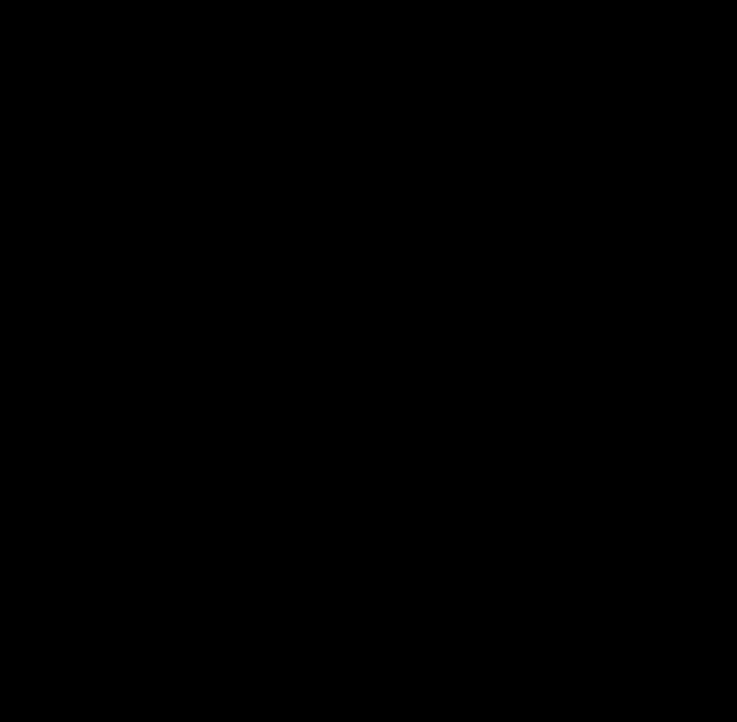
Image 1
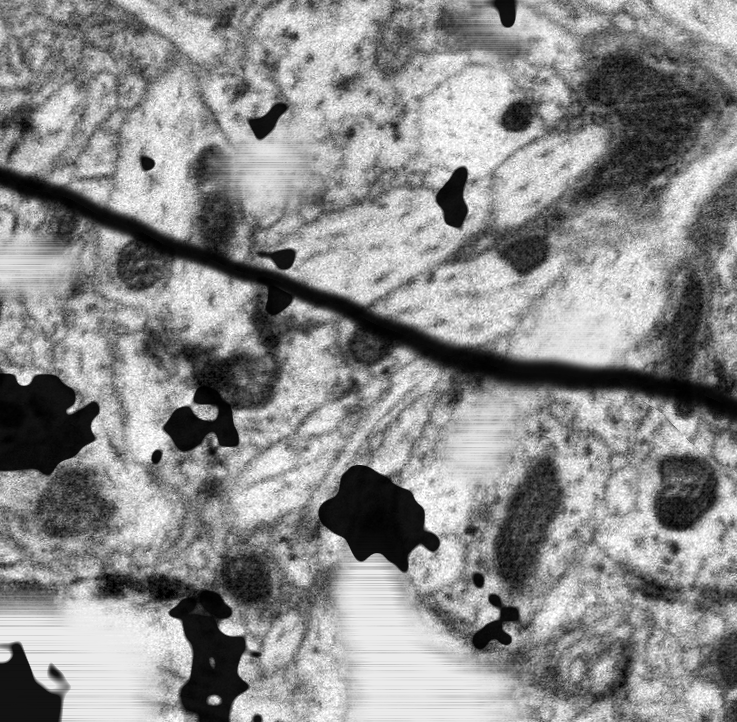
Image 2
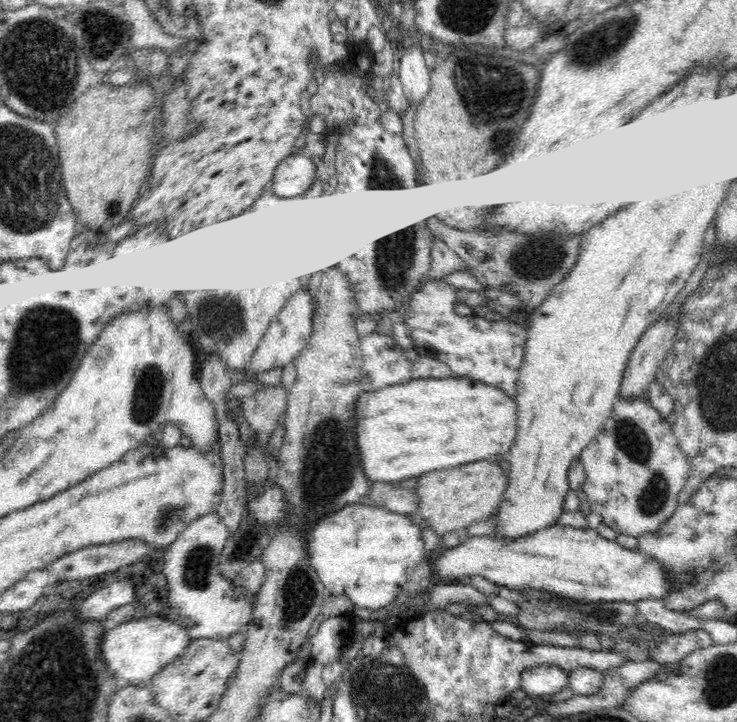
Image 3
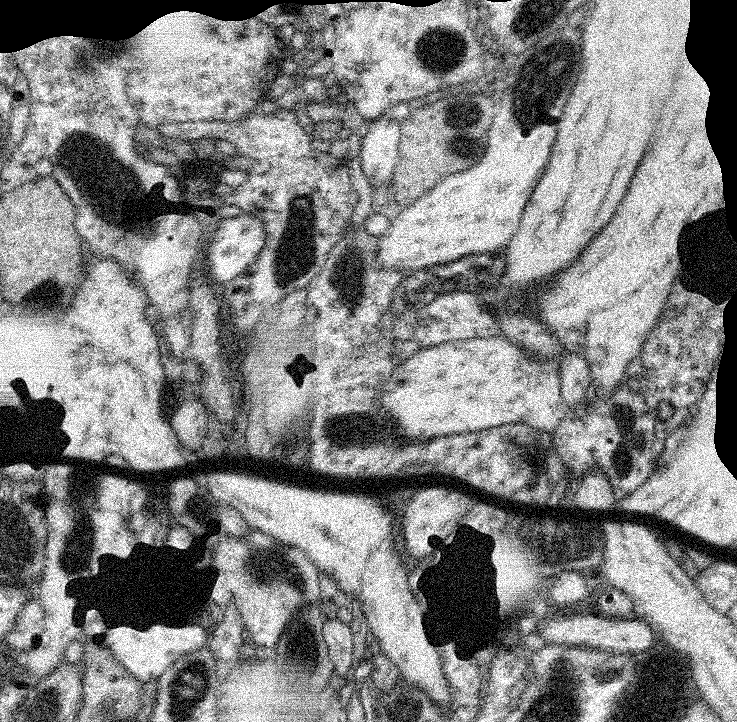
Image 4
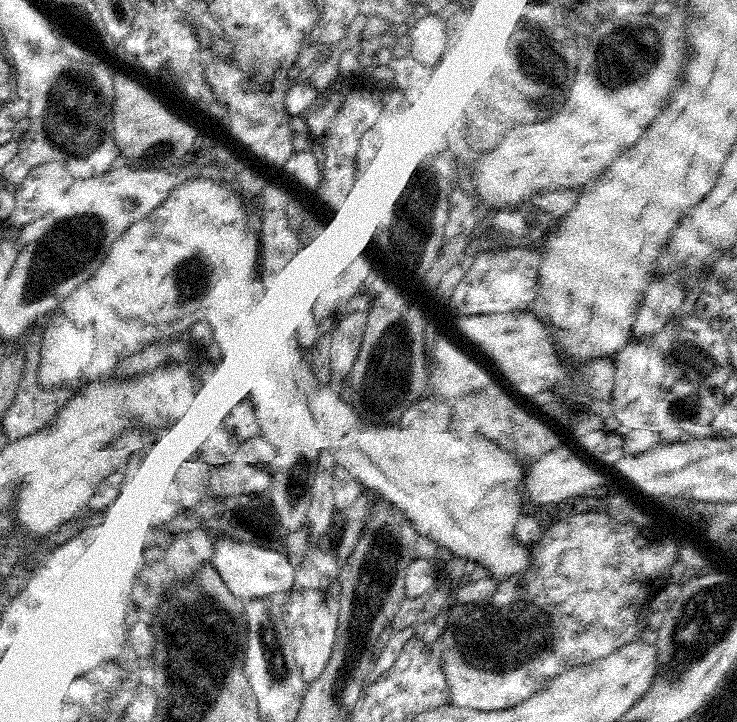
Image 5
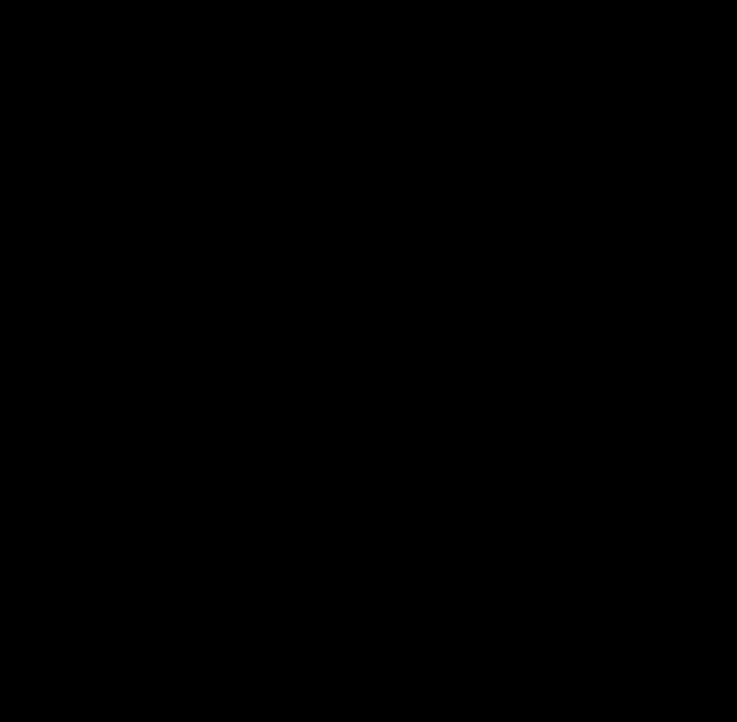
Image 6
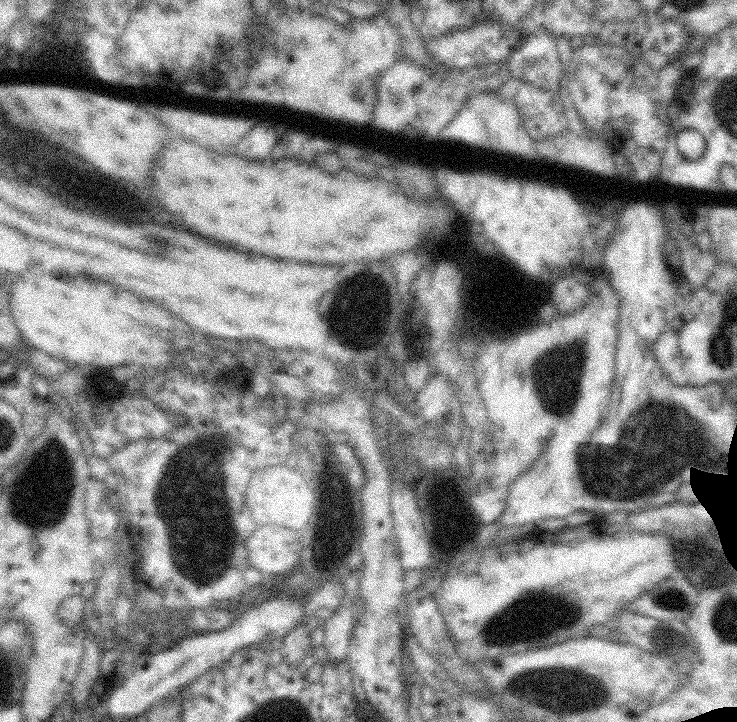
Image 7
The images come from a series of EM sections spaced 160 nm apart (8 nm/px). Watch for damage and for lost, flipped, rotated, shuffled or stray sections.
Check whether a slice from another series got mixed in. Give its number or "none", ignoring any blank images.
none

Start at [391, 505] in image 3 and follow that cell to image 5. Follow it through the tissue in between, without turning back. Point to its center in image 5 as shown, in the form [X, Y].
[429, 417]

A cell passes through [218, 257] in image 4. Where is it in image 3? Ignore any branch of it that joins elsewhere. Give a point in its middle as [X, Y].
[294, 175]

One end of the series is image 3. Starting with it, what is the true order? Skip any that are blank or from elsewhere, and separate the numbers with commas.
3, 5, 4, 7, 2

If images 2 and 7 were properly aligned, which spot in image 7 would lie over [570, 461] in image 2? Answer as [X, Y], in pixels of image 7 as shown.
[157, 472]

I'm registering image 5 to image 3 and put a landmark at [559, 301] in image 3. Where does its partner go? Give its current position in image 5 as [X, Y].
[576, 226]

